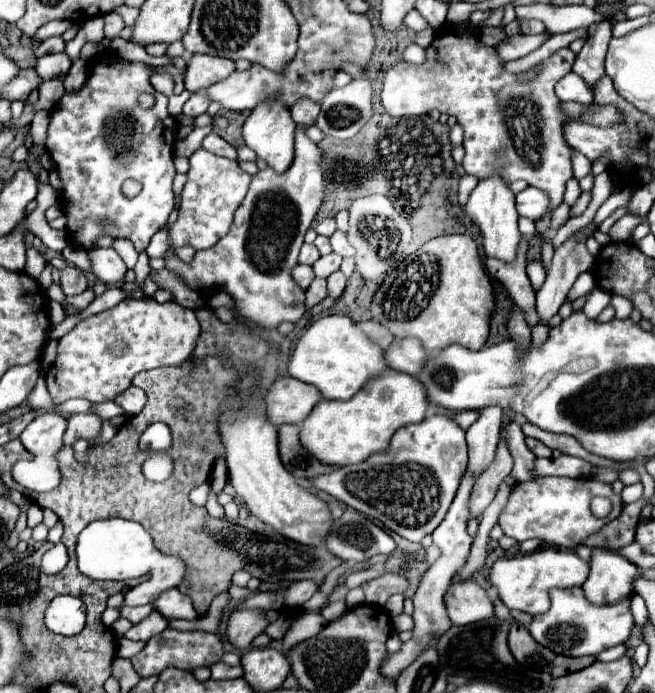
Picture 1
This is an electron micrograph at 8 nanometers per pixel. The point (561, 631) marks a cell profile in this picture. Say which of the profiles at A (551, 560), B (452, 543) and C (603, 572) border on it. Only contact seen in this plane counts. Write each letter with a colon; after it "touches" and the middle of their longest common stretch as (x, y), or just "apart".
A: touches (549, 597)
B: apart
C: touches (603, 603)

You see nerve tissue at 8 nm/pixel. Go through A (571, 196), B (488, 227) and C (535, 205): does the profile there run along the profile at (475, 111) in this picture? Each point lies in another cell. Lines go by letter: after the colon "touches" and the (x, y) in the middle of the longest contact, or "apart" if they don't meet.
A: touches (565, 188)
B: touches (497, 174)
C: touches (548, 200)

